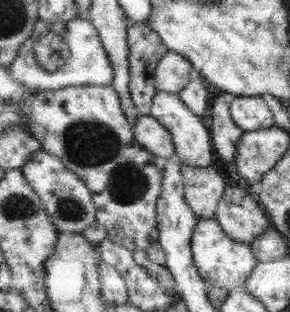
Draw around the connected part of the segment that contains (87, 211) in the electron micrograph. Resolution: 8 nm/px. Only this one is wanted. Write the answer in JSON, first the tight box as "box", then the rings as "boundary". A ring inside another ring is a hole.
{"box":[20,150,96,234],"boundary":[[[39,150],[20,168],[28,184],[42,201],[45,211],[52,218],[59,233],[81,234],[88,225],[96,221],[96,205],[93,203],[91,190],[75,172],[67,169],[58,157]]]}

